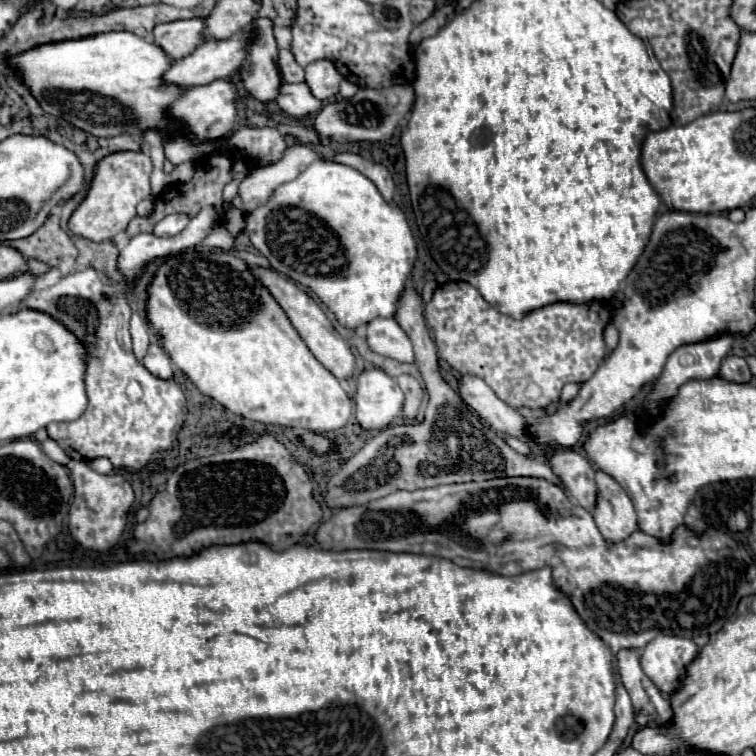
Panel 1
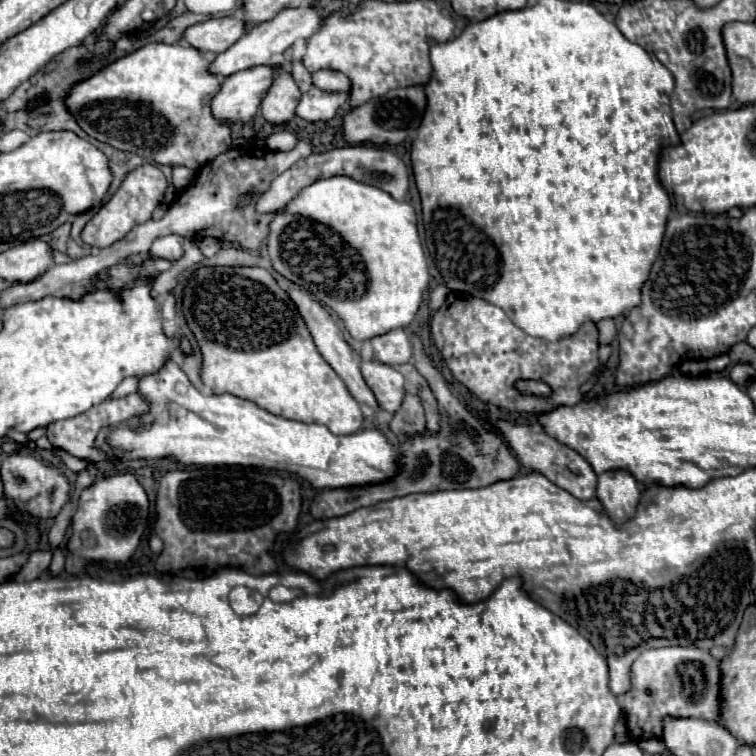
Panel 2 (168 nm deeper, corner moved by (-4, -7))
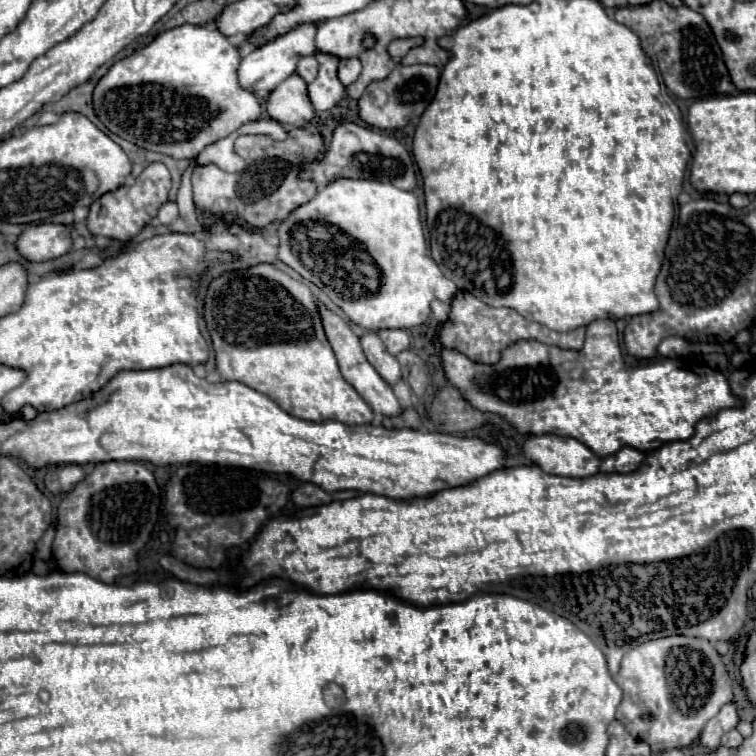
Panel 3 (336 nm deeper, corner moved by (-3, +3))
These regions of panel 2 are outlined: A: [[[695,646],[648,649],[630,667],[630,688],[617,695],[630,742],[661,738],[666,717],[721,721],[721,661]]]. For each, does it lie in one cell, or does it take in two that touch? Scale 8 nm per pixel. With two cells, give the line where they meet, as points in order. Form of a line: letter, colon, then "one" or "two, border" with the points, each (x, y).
A: one

